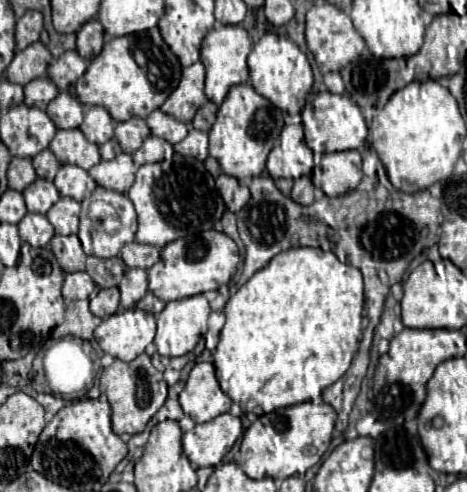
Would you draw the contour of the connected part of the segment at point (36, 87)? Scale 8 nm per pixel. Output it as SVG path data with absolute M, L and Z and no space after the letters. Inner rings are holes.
M41 76L41 78L31 80L31 82L25 86L25 104L45 110L47 104L49 104L57 94L59 94L57 86L55 86L47 76Z

